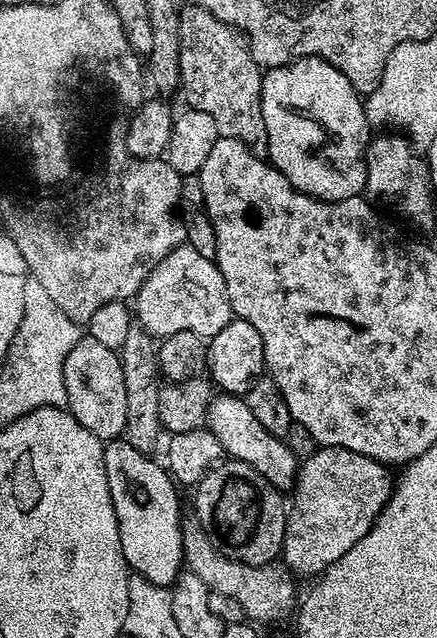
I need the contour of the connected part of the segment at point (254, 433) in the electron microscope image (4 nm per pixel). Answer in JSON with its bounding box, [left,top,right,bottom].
[206,394,300,490]

